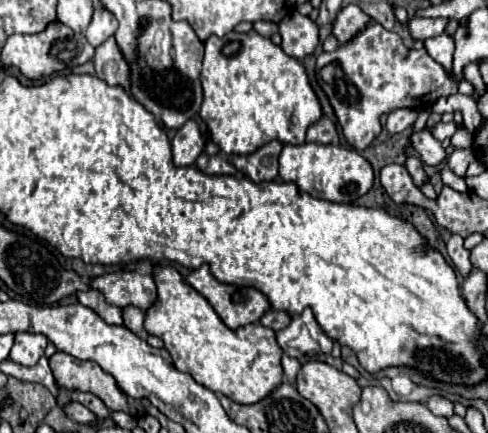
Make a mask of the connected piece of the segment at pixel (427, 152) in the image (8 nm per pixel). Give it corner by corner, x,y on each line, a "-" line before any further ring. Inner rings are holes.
431,108
421,110
414,124
416,132
412,134
412,148
418,152
418,156
422,158
424,164
428,166
440,166
446,160
446,150
442,148
442,144
426,130
427,119
432,112

